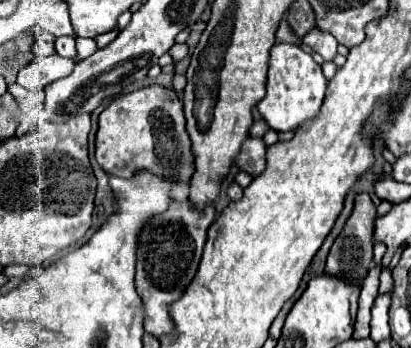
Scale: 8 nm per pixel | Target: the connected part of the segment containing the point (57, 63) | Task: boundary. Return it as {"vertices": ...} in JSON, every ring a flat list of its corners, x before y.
{"vertices":[[49,55,43,59,33,59,27,67,17,73,17,83,27,91,43,91,55,79,63,79,73,71,73,59,59,55]]}

